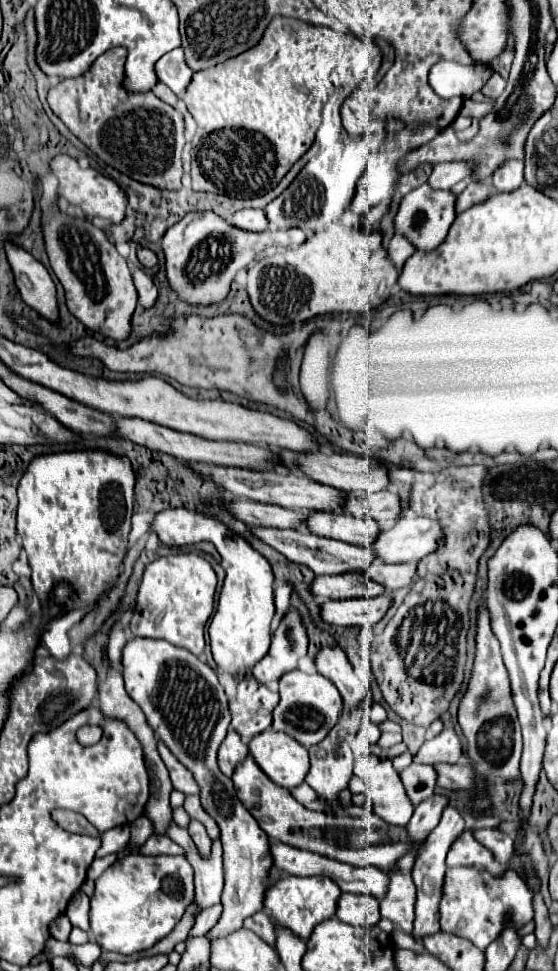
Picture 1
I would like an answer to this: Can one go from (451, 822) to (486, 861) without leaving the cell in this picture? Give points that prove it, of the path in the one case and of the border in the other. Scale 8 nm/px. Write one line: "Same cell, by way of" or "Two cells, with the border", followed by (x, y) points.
Two cells, with the border (447, 868), (445, 860), (449, 848), (452, 846), (453, 840), (456, 840), (457, 836), (460, 836), (465, 830), (468, 829)

